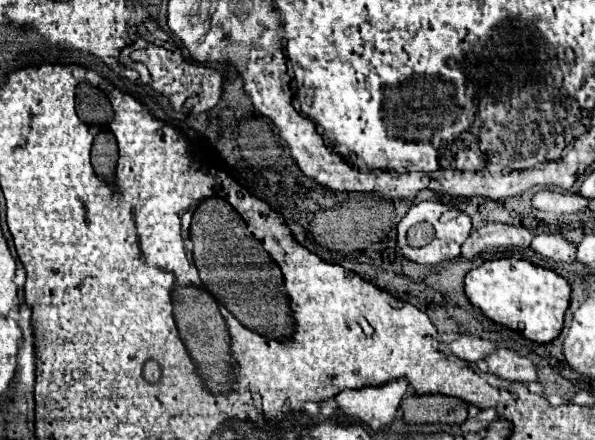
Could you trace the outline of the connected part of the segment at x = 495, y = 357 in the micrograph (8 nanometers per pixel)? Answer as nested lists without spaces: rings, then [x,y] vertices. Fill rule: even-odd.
[[[496,349],[492,355],[486,357],[488,371],[506,381],[536,381],[536,367],[530,359],[520,357],[510,349]]]

